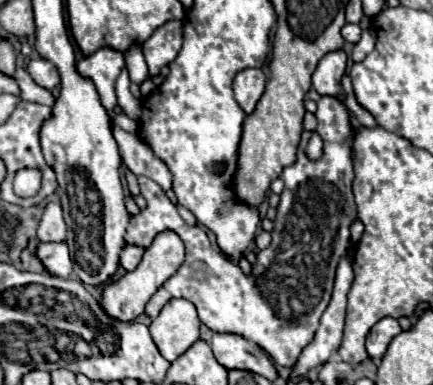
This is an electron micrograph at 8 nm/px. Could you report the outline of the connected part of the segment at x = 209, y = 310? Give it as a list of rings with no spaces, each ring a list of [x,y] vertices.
[[[324,95],[318,101],[318,109],[316,109],[314,115],[318,119],[316,133],[324,141],[322,157],[316,159],[316,161],[306,157],[306,145],[308,145],[312,133],[308,133],[308,131],[302,133],[302,141],[300,141],[300,147],[298,147],[298,159],[296,159],[294,165],[286,167],[284,173],[282,173],[282,179],[284,179],[286,187],[282,191],[282,199],[280,199],[280,205],[278,205],[278,215],[274,219],[272,243],[268,247],[268,253],[258,253],[258,265],[254,265],[252,277],[246,277],[236,263],[232,263],[228,257],[224,257],[220,253],[220,249],[216,249],[210,243],[210,239],[206,237],[206,233],[198,225],[188,226],[180,217],[174,203],[166,197],[162,187],[158,187],[152,179],[138,177],[142,195],[148,201],[148,205],[146,205],[144,211],[140,211],[140,215],[130,219],[130,225],[128,225],[128,231],[126,231],[124,238],[125,246],[148,247],[154,237],[160,231],[166,229],[170,229],[182,237],[185,245],[185,261],[182,263],[182,267],[150,297],[150,301],[146,305],[146,313],[152,319],[168,303],[168,293],[170,293],[170,297],[188,299],[190,303],[194,303],[200,321],[208,329],[218,331],[218,333],[242,335],[244,339],[260,345],[278,365],[284,365],[284,367],[294,367],[296,365],[296,359],[302,353],[302,349],[314,339],[320,317],[322,317],[324,309],[328,307],[328,301],[330,301],[330,295],[332,295],[334,271],[338,267],[340,257],[350,247],[350,225],[356,219],[356,203],[354,203],[354,195],[352,195],[354,129],[350,125],[350,113],[340,99]]]

